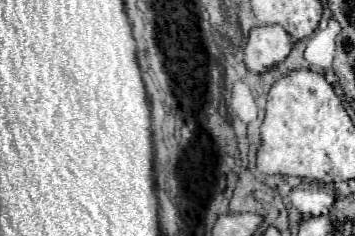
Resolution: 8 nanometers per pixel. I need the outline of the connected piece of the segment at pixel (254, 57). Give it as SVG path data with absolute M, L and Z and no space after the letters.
M279 25L255 27L245 47L245 65L251 73L265 73L289 57L293 39Z

